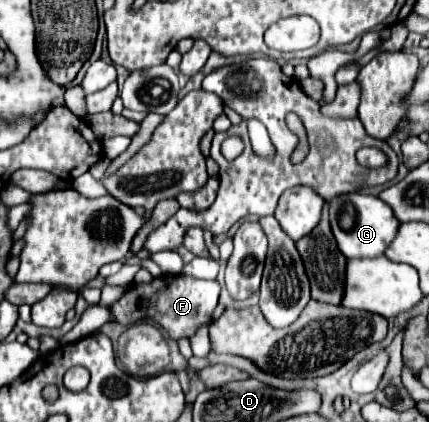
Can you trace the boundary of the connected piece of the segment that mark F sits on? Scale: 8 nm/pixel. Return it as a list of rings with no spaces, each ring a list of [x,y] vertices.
[[[162,276],[154,280],[152,284],[132,284],[130,290],[114,304],[110,306],[114,314],[114,322],[130,326],[144,318],[152,318],[156,324],[160,324],[168,334],[178,338],[190,338],[202,324],[206,324],[218,304],[220,284],[216,280],[198,280],[188,276]]]

